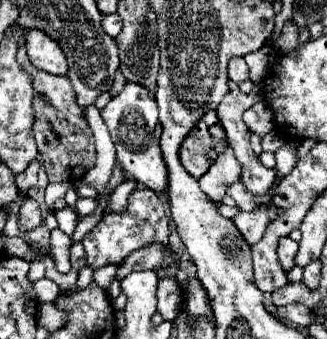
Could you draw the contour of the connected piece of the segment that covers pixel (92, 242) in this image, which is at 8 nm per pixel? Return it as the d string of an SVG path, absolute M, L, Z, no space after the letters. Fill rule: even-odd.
M142 187L130 195L130 203L124 213L104 213L100 223L90 233L86 233L82 245L86 249L88 265L92 269L98 269L108 263L120 263L132 251L146 247L152 241L168 243L168 219L166 219L164 203L158 199L158 195L148 187Z

